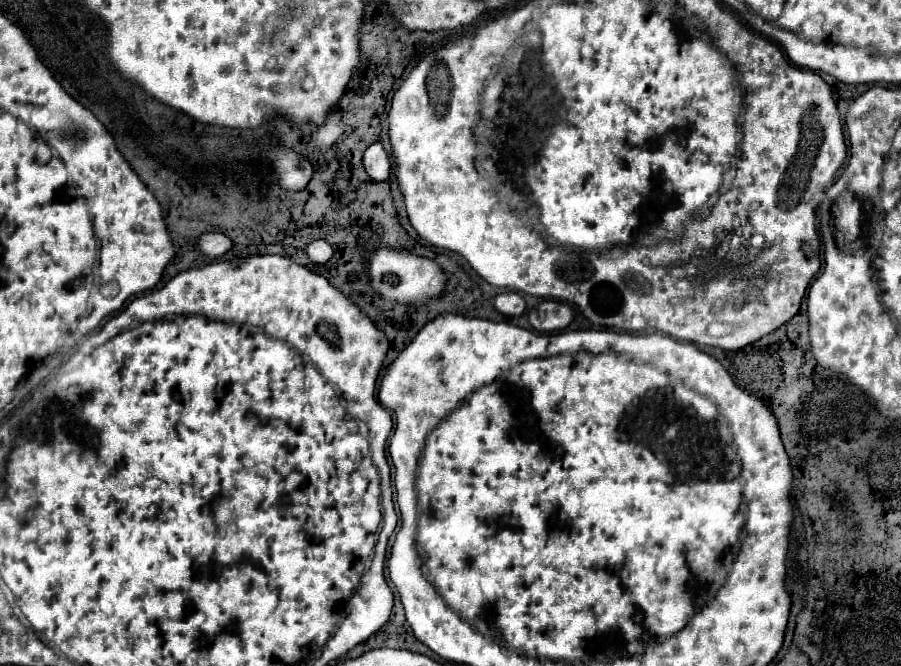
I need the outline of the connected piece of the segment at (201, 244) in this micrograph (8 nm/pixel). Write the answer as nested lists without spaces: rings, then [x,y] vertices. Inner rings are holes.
[[[204,234],[200,236],[198,240],[198,248],[206,254],[206,256],[212,256],[212,258],[218,258],[222,254],[226,254],[230,248],[232,248],[232,240],[226,236],[226,234]]]

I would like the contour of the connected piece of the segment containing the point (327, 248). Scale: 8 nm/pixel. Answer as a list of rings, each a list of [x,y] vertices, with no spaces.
[[[314,240],[312,244],[308,244],[306,252],[308,252],[308,258],[310,258],[312,262],[324,264],[324,262],[328,262],[328,260],[332,258],[334,248],[332,248],[326,240]]]

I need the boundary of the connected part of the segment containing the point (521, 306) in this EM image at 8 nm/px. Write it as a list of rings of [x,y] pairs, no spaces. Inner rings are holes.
[[[502,292],[494,298],[494,308],[504,316],[520,316],[526,310],[526,302],[516,292]]]

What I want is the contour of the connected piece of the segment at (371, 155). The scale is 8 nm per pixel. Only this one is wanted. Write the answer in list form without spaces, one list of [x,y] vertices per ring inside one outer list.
[[[374,142],[364,152],[364,168],[366,168],[366,172],[372,180],[376,180],[376,182],[388,180],[388,176],[390,176],[390,158],[384,152],[380,142]]]

